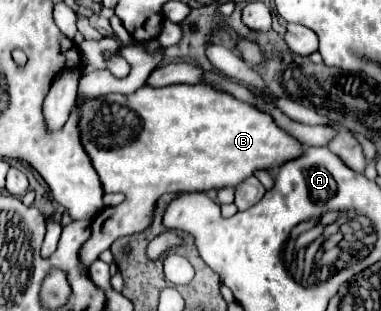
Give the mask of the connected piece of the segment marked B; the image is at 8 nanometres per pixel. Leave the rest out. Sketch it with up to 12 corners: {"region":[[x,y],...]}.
{"region":[[208,85],[84,99],[104,209],[82,265],[164,193],[236,187],[302,153]]}

